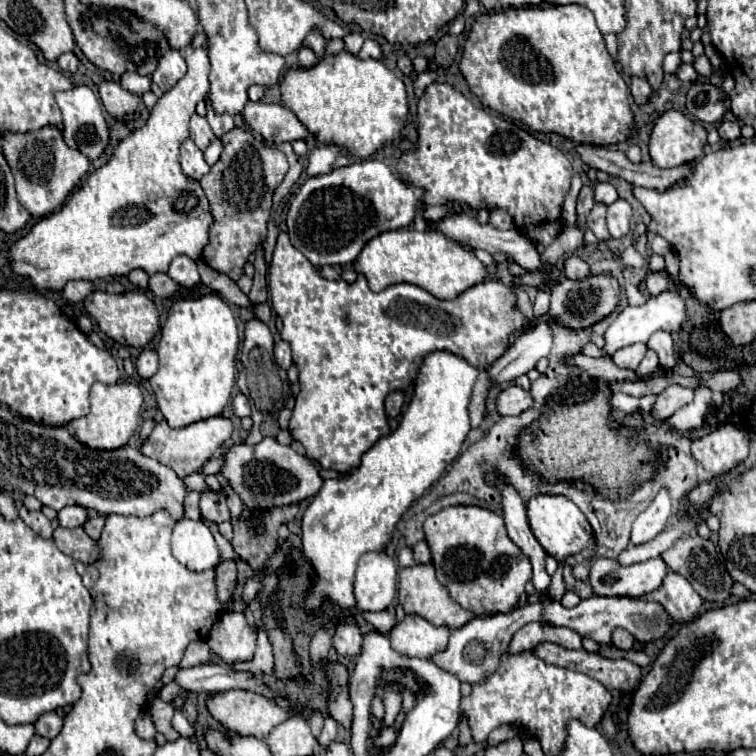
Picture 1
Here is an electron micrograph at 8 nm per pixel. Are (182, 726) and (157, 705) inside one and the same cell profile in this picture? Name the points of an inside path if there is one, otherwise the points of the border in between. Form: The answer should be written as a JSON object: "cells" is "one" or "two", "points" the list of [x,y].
{"cells":"two","points":[[176,709],[171,723],[172,727],[174,728],[175,734],[180,735],[180,737]]}

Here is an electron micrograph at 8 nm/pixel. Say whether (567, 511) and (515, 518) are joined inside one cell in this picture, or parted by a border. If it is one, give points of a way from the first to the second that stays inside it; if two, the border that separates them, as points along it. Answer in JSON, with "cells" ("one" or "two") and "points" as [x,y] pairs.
{"cells":"two","points":[[526,503],[526,515],[531,532],[533,532],[537,542],[543,546],[548,555]]}

